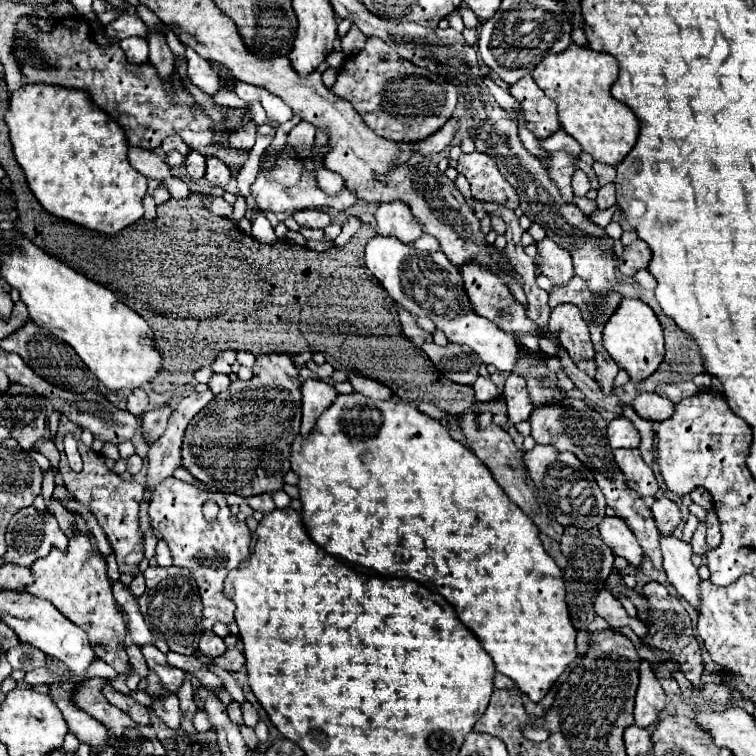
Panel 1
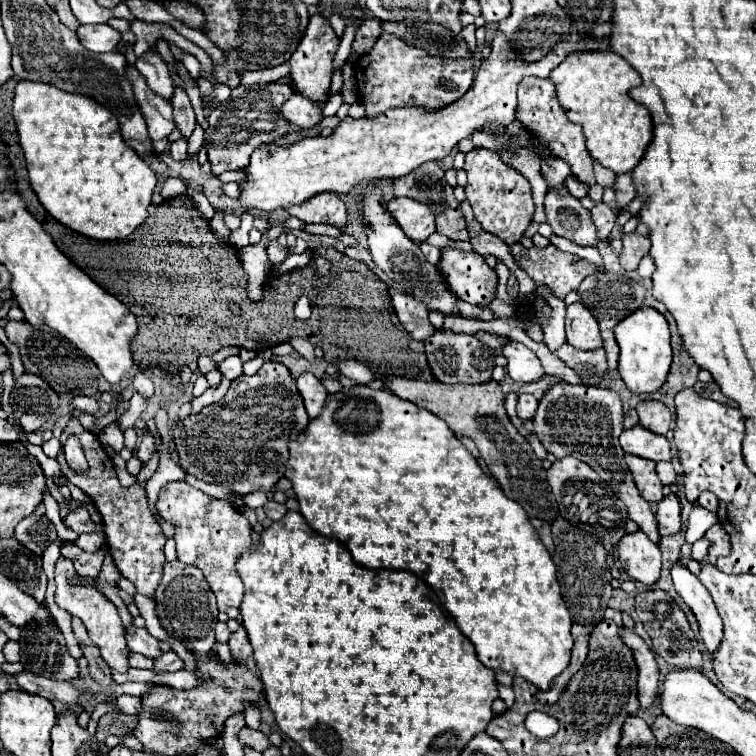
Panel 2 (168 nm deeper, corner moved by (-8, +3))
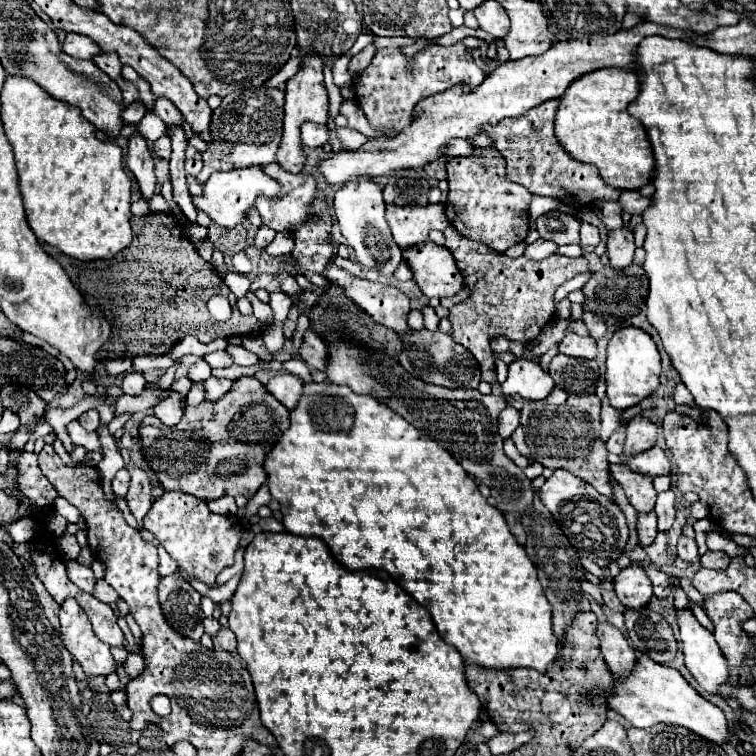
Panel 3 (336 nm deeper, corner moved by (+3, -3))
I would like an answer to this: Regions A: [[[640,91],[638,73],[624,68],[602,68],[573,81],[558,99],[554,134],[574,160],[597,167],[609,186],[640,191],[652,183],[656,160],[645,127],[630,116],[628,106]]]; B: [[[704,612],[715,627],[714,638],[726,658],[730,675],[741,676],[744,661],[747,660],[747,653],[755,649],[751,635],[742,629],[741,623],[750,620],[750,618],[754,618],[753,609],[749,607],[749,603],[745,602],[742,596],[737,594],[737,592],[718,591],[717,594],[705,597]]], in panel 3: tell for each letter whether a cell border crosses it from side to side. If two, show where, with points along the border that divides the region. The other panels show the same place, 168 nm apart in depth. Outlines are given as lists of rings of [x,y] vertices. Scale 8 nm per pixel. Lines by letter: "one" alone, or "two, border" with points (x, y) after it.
A: one
B: one

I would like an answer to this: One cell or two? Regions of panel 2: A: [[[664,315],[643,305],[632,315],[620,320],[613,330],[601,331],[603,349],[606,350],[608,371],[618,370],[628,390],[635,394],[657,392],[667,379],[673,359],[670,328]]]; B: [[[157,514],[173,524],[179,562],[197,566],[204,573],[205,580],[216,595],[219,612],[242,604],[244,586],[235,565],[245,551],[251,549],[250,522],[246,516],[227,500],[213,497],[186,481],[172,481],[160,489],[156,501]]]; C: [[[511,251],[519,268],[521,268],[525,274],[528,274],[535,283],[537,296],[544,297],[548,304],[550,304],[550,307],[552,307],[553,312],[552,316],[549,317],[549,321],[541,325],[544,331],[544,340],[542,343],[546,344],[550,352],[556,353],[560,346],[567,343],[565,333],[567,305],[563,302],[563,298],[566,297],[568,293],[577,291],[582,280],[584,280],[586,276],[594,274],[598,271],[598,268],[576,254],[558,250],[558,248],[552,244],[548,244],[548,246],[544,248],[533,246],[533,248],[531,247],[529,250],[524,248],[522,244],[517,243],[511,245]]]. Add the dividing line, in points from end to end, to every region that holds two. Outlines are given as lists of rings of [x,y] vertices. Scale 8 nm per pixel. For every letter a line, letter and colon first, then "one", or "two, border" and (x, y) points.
A: two, border (613, 330), (613, 336), (618, 346), (617, 369)
B: one
C: two, border (536, 288), (540, 284), (547, 286), (562, 299)

